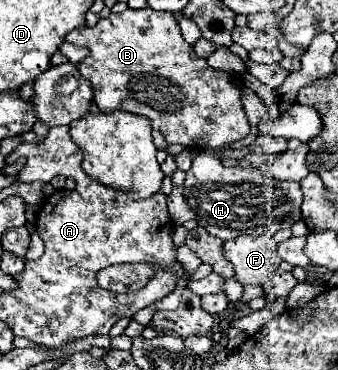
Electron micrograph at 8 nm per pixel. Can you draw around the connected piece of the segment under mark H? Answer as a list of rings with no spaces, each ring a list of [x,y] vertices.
[[[199,151],[193,157],[191,169],[187,171],[185,185],[179,189],[173,189],[173,193],[167,199],[169,215],[175,221],[175,225],[183,225],[189,219],[199,221],[211,235],[229,241],[237,237],[239,233],[245,233],[247,229],[255,229],[265,223],[279,223],[283,229],[293,227],[301,219],[301,203],[303,193],[299,189],[299,183],[295,181],[277,181],[271,175],[267,175],[263,169],[243,169],[243,167],[223,167],[221,161],[213,155],[213,151]]]

